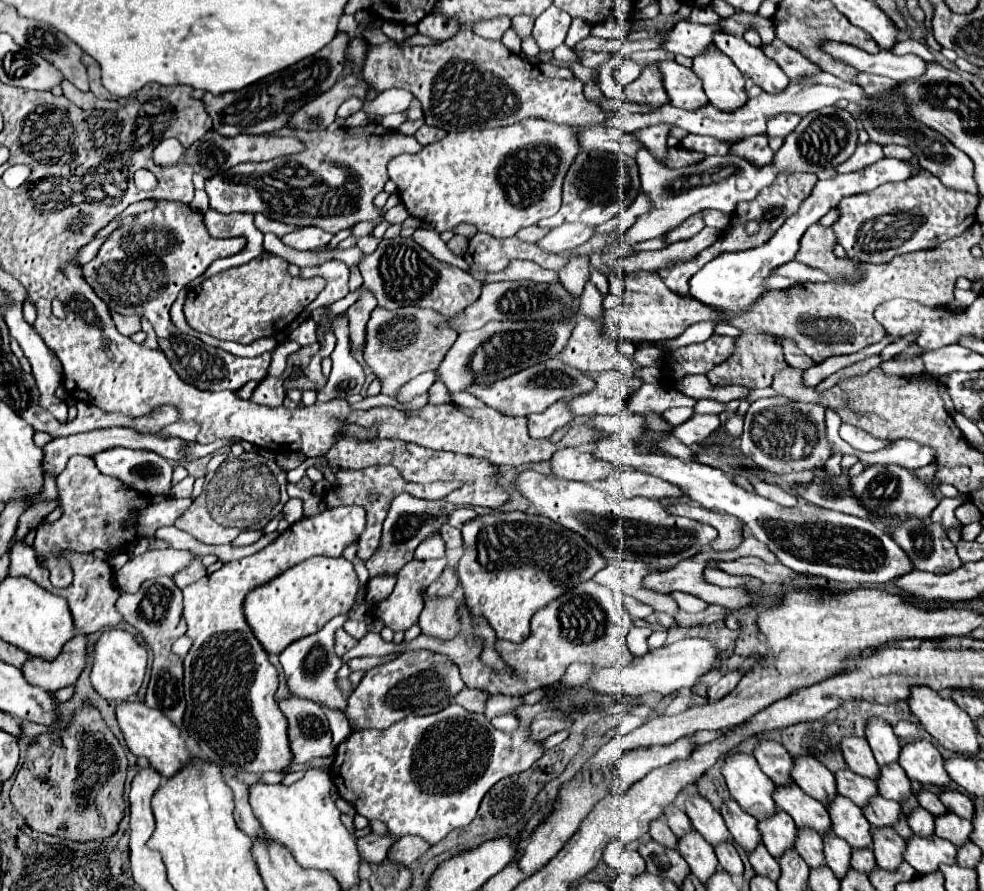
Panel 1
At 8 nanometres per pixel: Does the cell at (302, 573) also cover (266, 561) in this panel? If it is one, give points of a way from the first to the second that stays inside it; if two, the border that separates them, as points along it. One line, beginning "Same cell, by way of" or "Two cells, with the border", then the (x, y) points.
Two cells, with the border (258, 588), (259, 586), (268, 585), (269, 582), (280, 577), (289, 568), (293, 568), (293, 566), (297, 566), (297, 564), (309, 558), (324, 556)

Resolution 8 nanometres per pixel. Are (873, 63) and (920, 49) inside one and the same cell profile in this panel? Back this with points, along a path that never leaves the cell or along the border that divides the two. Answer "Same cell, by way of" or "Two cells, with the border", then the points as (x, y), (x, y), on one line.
Two cells, with the border (889, 51), (892, 54), (896, 54), (896, 56), (916, 54), (925, 62)

